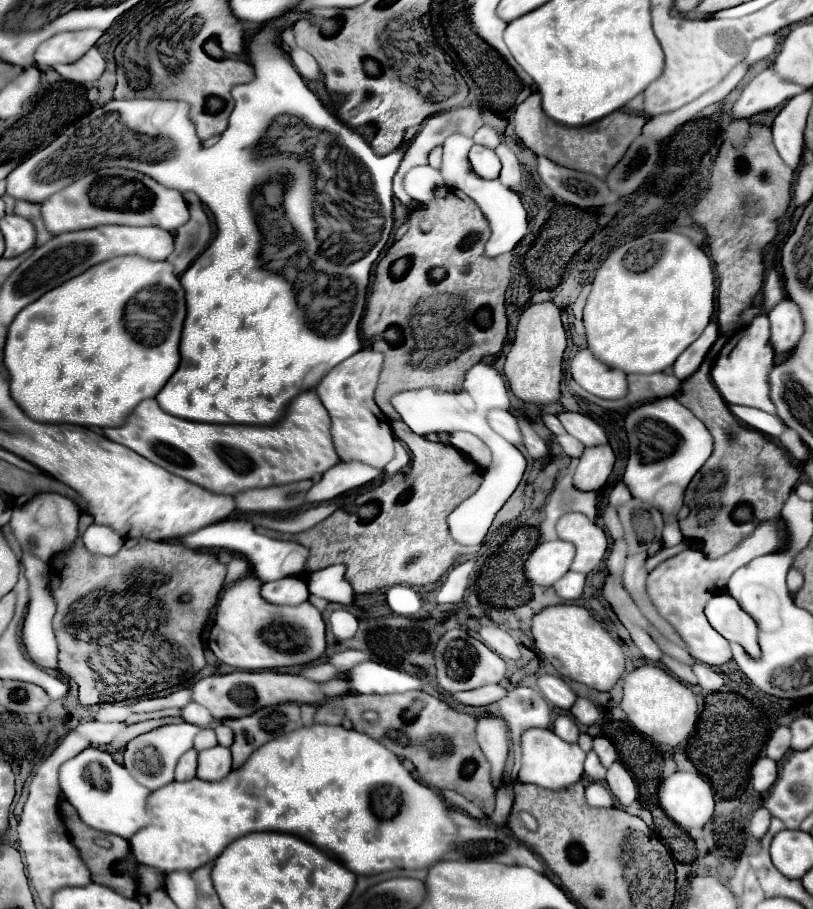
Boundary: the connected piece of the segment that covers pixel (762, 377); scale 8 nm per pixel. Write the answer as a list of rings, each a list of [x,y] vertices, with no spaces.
[[[760,314],[748,326],[740,328],[716,356],[710,376],[728,404],[742,404],[760,408],[764,412],[776,412],[774,404],[770,402],[770,384],[768,384],[768,372],[774,366],[774,350],[768,342],[768,336],[770,336],[768,318]]]

